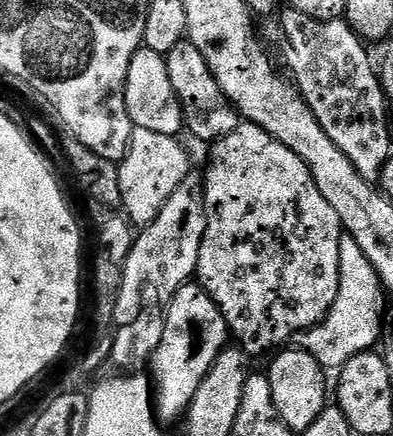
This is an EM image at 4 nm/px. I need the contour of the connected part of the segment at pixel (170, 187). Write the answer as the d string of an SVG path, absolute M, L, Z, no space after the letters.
M145 128L131 131L131 146L123 161L118 163L121 176L121 210L132 227L142 228L153 224L165 208L169 196L177 192L181 180L192 173L191 158L178 137L161 136L161 132L148 132Z

